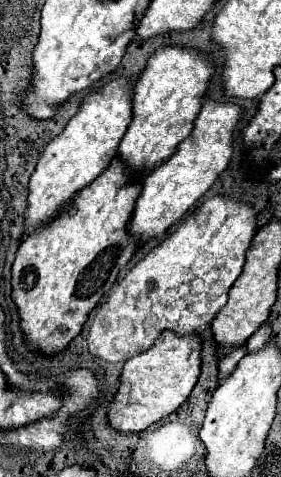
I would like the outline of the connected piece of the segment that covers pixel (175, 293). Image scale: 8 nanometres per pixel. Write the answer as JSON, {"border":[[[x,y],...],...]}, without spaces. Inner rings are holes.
{"border":[[[213,195],[179,223],[173,233],[109,291],[89,329],[87,347],[91,355],[107,363],[123,363],[151,347],[166,329],[177,335],[197,333],[203,341],[211,337],[211,321],[227,303],[229,289],[245,263],[245,253],[225,251],[249,249],[249,241],[257,233],[257,213],[251,205],[239,205],[233,199]]]}

